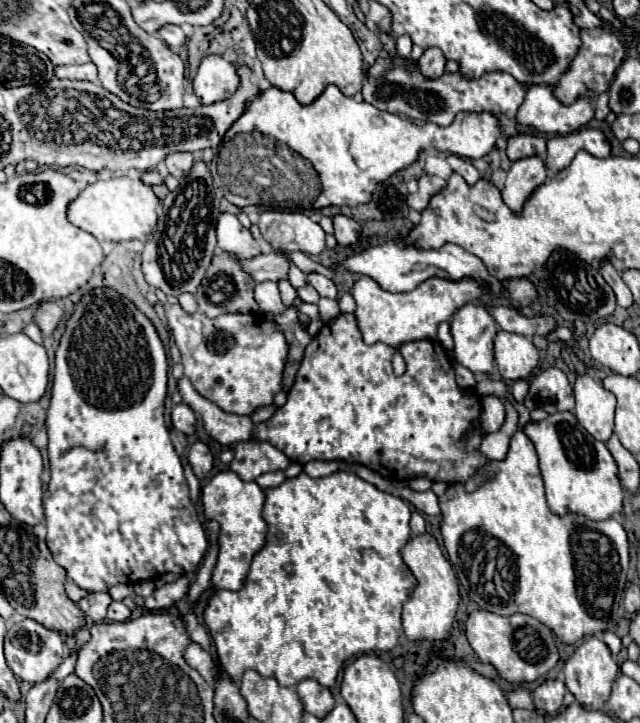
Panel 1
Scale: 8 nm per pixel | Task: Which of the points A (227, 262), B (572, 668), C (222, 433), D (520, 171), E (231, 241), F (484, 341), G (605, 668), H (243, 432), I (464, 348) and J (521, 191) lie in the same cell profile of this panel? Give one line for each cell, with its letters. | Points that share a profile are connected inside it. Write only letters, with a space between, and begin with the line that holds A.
A
B G
C H
D J
E
F I

